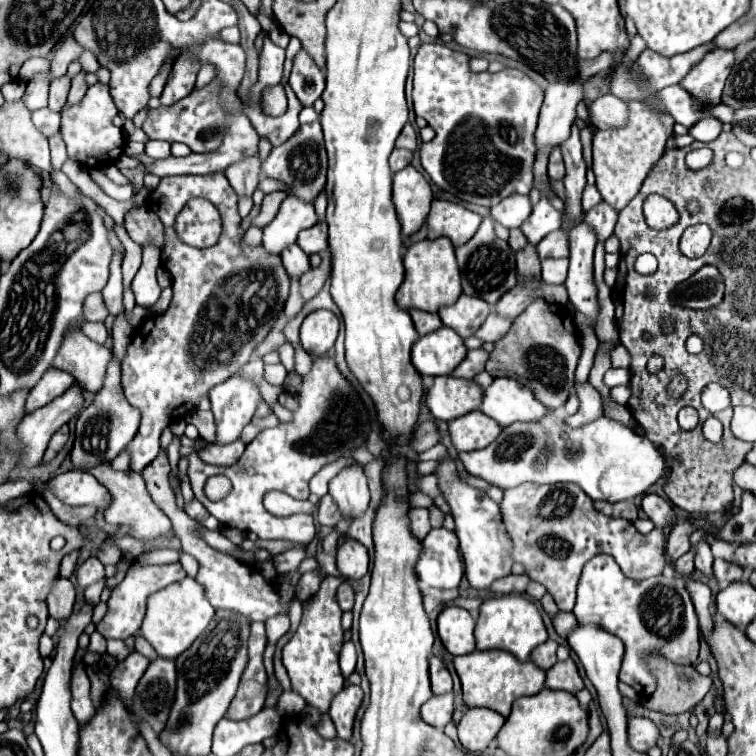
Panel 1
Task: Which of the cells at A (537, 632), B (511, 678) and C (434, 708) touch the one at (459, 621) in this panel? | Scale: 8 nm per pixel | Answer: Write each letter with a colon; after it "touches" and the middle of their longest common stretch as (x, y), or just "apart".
A: touches (474, 634)
B: touches (463, 654)
C: apart

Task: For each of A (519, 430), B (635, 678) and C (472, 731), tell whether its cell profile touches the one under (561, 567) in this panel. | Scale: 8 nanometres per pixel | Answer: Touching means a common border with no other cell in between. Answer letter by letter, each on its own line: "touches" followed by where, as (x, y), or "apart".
A: touches (553, 483)
B: touches (616, 565)
C: apart

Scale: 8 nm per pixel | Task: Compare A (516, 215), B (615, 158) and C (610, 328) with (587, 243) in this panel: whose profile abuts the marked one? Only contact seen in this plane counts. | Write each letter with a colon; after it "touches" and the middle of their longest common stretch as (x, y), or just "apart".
A: apart
B: apart
C: touches (594, 283)

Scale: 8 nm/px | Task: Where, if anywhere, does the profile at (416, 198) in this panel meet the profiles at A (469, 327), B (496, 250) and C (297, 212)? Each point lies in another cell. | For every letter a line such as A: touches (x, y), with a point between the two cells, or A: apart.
A: apart
B: apart
C: apart

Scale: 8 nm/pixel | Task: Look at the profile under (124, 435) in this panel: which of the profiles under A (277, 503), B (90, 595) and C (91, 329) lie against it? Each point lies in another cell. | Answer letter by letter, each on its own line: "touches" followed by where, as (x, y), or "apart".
A: apart
B: apart
C: apart

